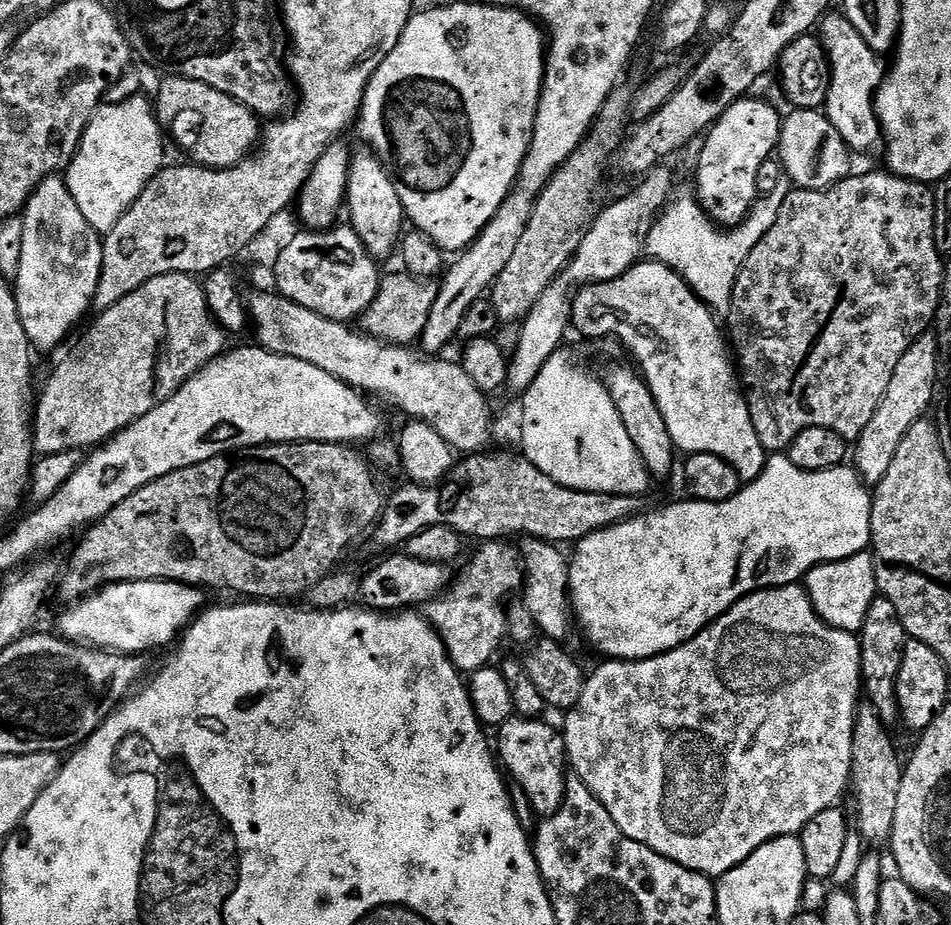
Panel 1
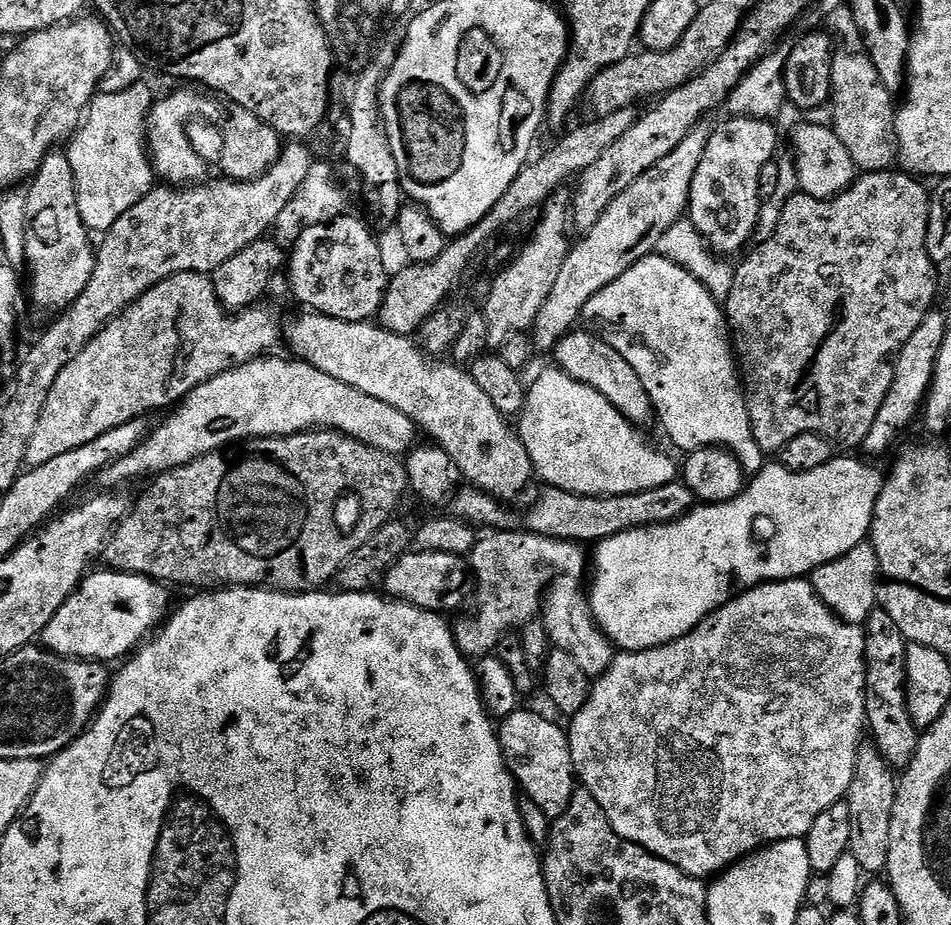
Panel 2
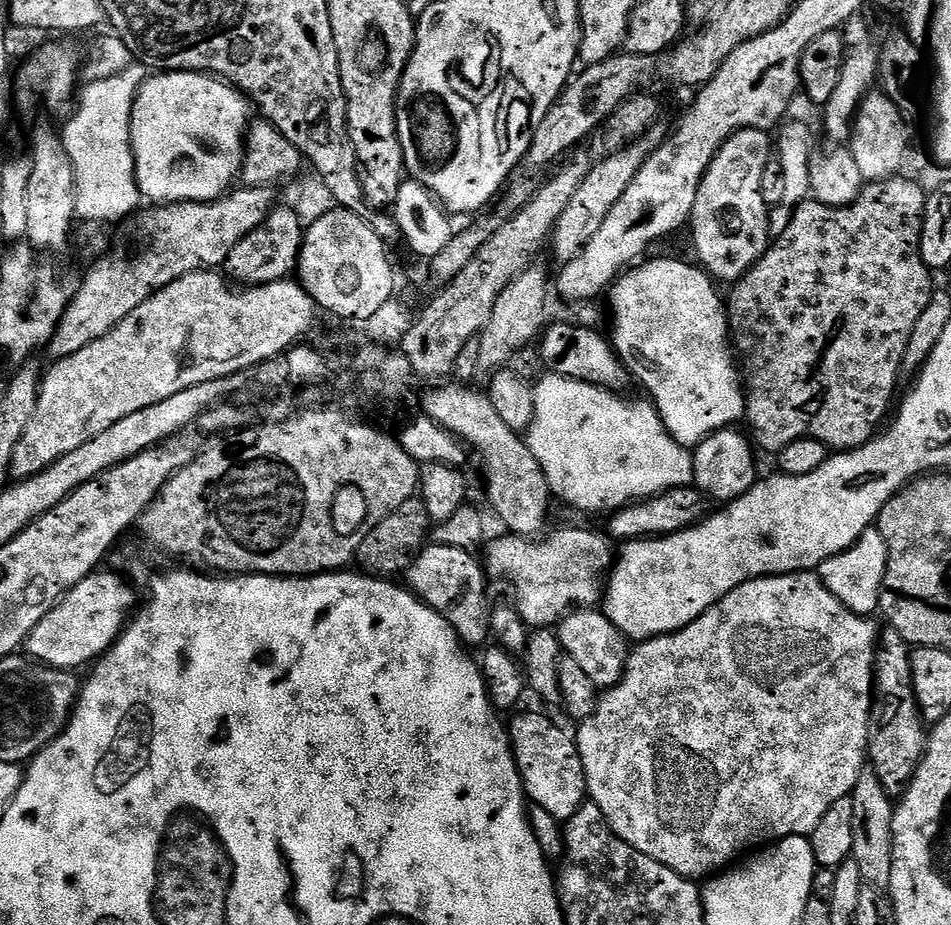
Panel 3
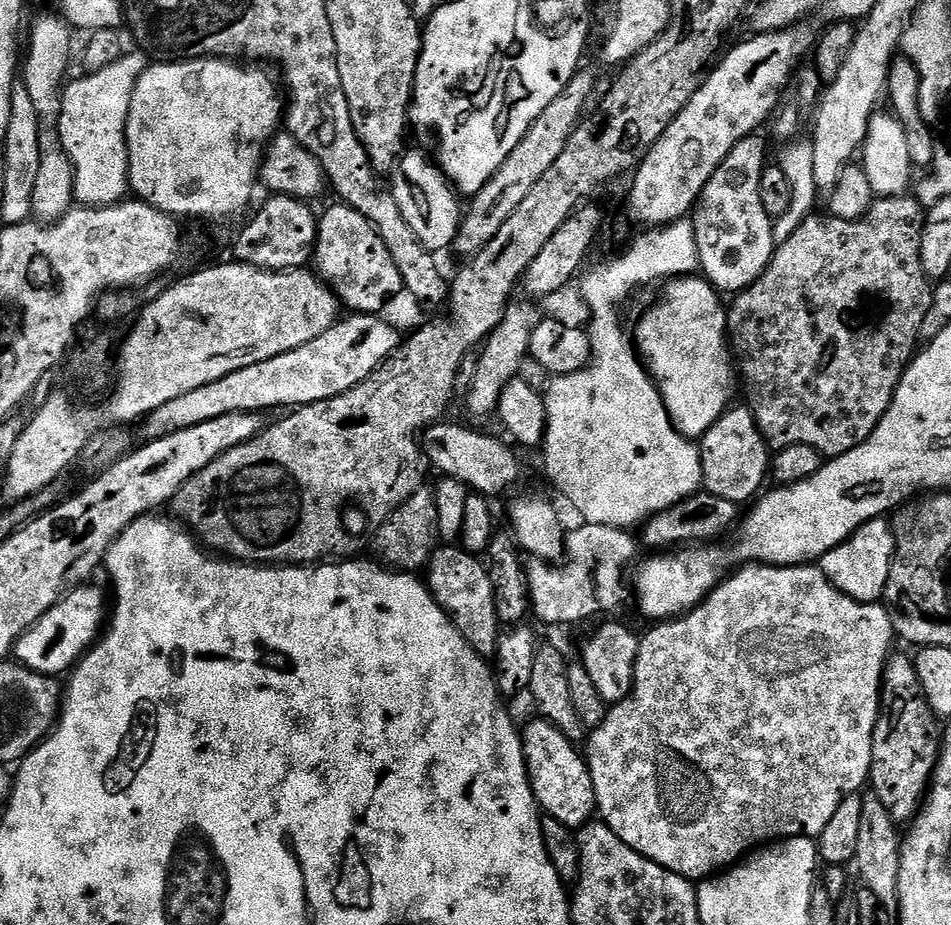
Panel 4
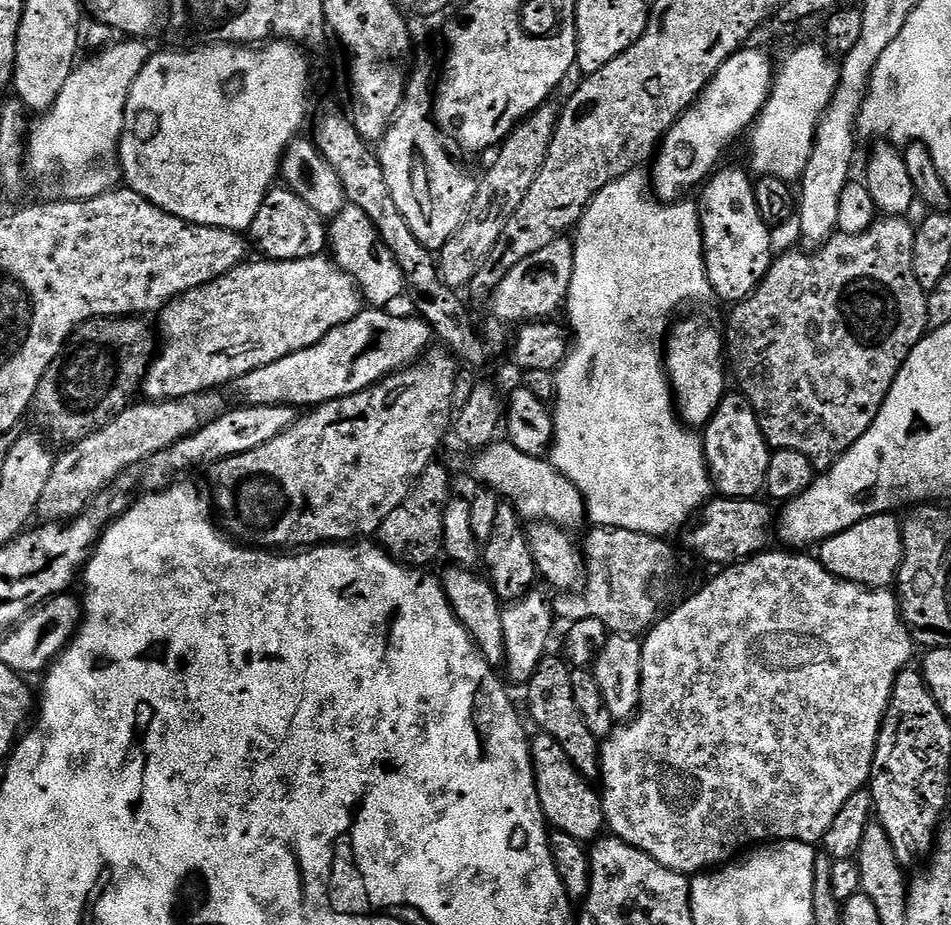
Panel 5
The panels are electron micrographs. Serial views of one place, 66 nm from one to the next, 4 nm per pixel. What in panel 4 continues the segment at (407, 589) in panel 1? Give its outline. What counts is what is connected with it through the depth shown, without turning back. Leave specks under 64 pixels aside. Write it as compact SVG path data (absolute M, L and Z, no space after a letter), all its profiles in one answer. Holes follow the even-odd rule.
M440 546L437 547L436 551L432 554L432 559L428 562L428 567L426 569L426 583L428 589L432 591L433 598L438 602L438 606L442 606L442 610L445 612L449 618L452 619L452 624L458 630L458 634L462 634L462 638L467 644L471 646L474 651L485 658L492 658L496 655L496 646L500 642L500 637L502 635L502 625L500 619L498 618L498 610L494 610L494 586L490 582L490 574L488 573L485 561L481 559L479 555L467 552L466 549L459 546Z

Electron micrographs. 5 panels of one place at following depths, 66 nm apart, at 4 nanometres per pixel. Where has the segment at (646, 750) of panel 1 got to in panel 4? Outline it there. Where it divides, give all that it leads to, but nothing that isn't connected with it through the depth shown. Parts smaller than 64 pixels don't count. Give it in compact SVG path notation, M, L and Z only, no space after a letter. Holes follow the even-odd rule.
M749 564L733 571L727 578L721 580L720 584L708 597L690 612L685 612L683 616L667 622L657 623L648 633L640 636L640 645L638 646L638 658L634 666L634 686L625 700L611 705L604 713L604 720L597 728L591 729L587 737L588 752L586 748L586 759L590 778L594 782L594 794L596 795L596 810L599 819L603 820L630 850L638 850L646 858L653 860L658 866L670 870L679 876L685 876L687 880L699 882L708 879L709 876L715 876L729 868L733 864L745 859L753 850L767 845L769 842L777 840L787 840L790 836L811 836L818 838L822 830L826 830L826 822L830 822L834 810L842 806L842 802L848 796L857 795L861 791L860 787L869 783L872 775L872 739L874 738L874 726L878 722L880 713L880 683L884 677L884 667L888 661L890 653L893 651L894 633L892 631L892 617L883 603L863 604L838 590L822 574L818 566L812 564L793 564L790 568L780 568L777 564Z

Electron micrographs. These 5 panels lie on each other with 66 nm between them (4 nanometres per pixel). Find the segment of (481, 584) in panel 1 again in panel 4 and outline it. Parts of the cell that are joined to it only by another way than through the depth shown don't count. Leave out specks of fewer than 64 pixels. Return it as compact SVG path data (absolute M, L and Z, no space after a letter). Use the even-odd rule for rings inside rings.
M581 523L579 527L567 533L565 557L559 566L548 562L527 565L530 612L544 624L580 624L591 616L618 611L624 599L629 599L624 575L637 563L637 537L635 540L631 531L614 526Z

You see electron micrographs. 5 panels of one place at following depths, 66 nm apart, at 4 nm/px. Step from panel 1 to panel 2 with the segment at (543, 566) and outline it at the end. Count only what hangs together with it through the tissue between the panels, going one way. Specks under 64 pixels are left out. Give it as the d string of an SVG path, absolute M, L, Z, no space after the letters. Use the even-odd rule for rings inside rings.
M576 578L553 579L544 594L542 619L546 634L550 634L552 639L552 647L566 650L566 654L571 654L576 659L577 665L587 676L595 678L610 670L610 666L616 661L618 649L598 626L587 595L583 591L580 593L580 583Z

